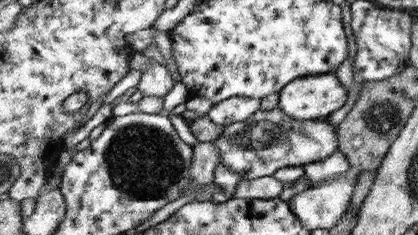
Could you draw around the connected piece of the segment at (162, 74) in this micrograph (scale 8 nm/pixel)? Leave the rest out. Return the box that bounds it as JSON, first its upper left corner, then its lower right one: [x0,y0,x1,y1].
[132,51,176,97]

